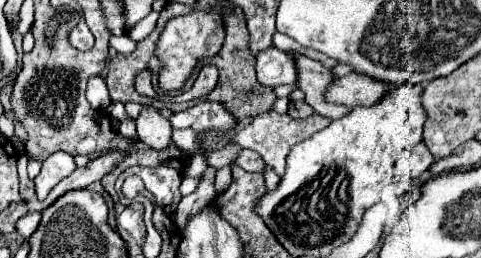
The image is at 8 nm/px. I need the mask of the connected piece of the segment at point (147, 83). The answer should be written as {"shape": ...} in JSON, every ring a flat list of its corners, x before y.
{"shape":[[144,70,139,73,135,80,135,87,138,93,145,97,159,98,158,93,154,89,152,82,152,73,150,70]]}

